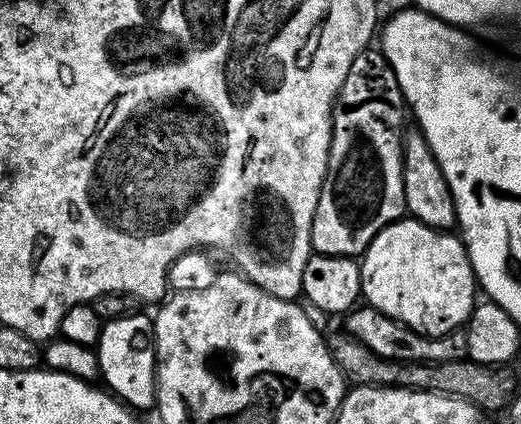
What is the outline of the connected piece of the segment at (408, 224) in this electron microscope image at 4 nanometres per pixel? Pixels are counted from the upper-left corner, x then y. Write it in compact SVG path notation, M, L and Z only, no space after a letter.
M401 218L387 224L362 253L359 266L360 295L367 307L378 309L391 320L413 328L423 336L444 336L447 332L463 329L478 303L476 273L472 271L463 239L451 231L431 228L411 218Z

